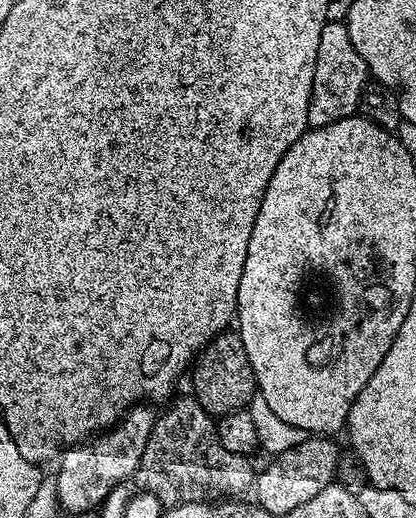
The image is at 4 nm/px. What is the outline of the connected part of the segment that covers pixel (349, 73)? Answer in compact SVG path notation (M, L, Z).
M327 22L321 29L321 42L317 44L317 69L313 69L313 85L307 110L308 128L324 127L356 114L362 101L363 89L368 82L367 66L361 53L353 49L353 37L349 37L346 22Z

